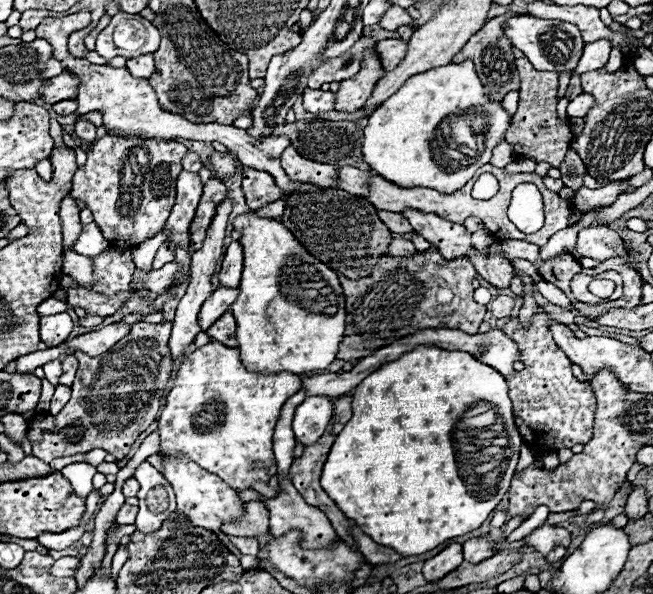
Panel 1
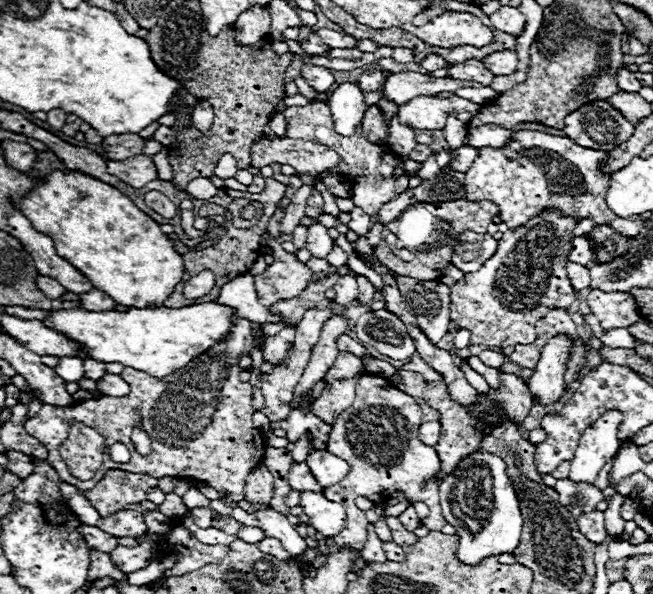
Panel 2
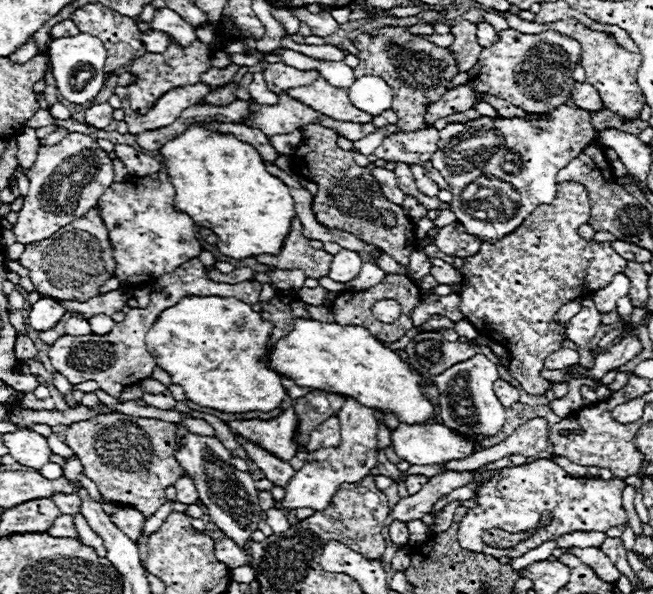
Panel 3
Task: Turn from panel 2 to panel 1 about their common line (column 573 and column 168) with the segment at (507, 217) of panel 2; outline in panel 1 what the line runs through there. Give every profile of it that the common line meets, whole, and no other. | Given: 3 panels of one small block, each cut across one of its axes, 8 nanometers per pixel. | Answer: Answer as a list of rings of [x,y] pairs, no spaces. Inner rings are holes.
[[[106,132],[102,138],[94,142],[90,152],[86,150],[88,160],[84,166],[76,170],[70,196],[74,200],[82,200],[86,208],[92,210],[98,228],[112,246],[134,248],[140,242],[156,236],[164,228],[166,218],[170,216],[170,210],[174,206],[176,180],[182,172],[182,158],[186,154],[188,148],[184,144],[178,144],[176,140],[154,140],[154,138],[138,138],[138,136],[126,138]]]

